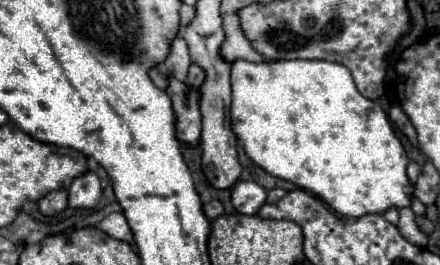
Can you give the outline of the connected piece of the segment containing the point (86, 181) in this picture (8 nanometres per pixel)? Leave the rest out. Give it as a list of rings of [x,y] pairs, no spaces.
[[[85,173],[73,179],[71,187],[67,189],[67,203],[71,209],[93,209],[101,197],[101,183],[95,173]]]

